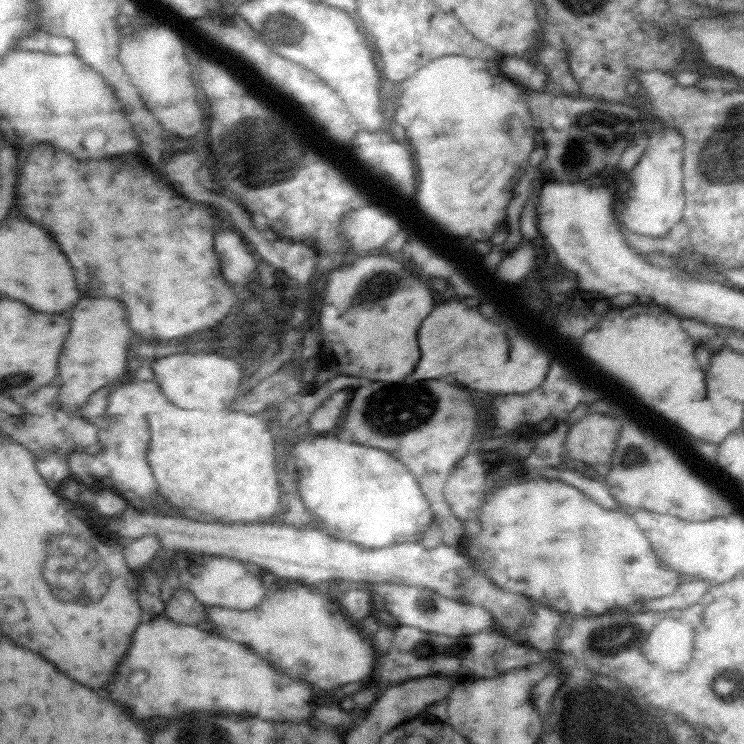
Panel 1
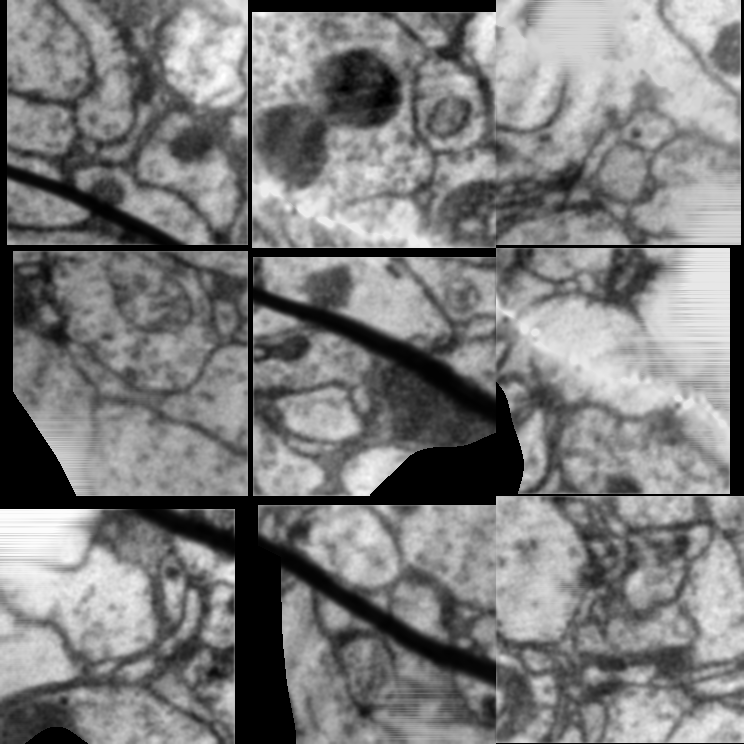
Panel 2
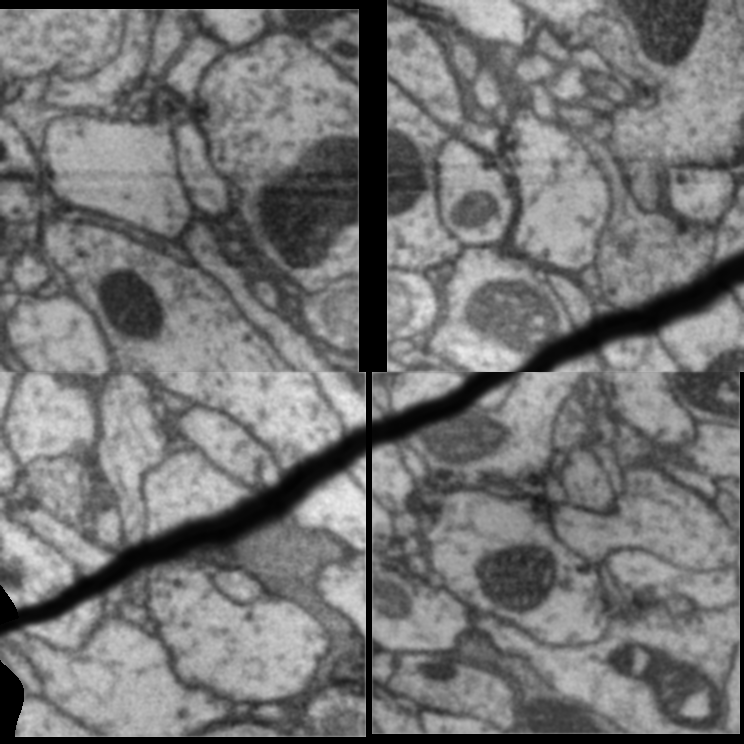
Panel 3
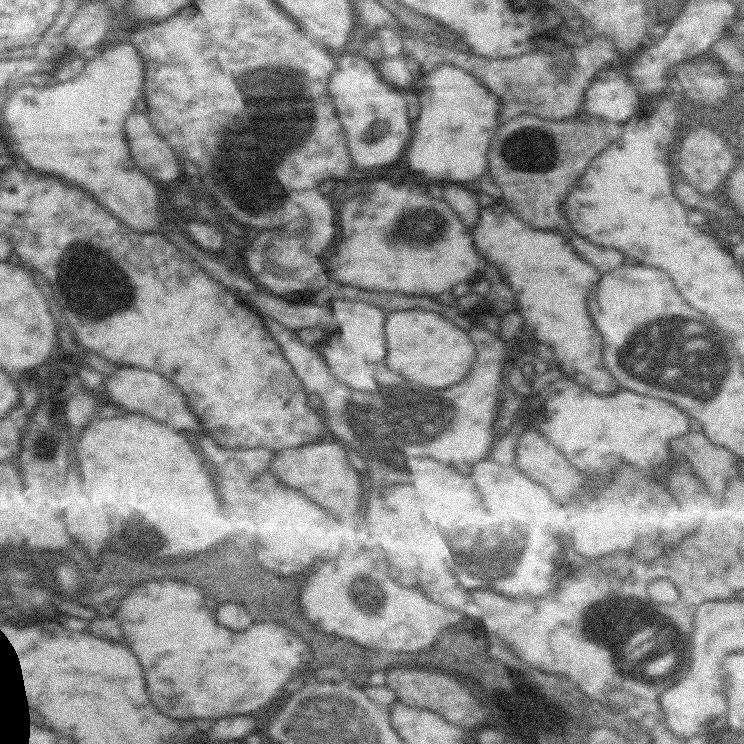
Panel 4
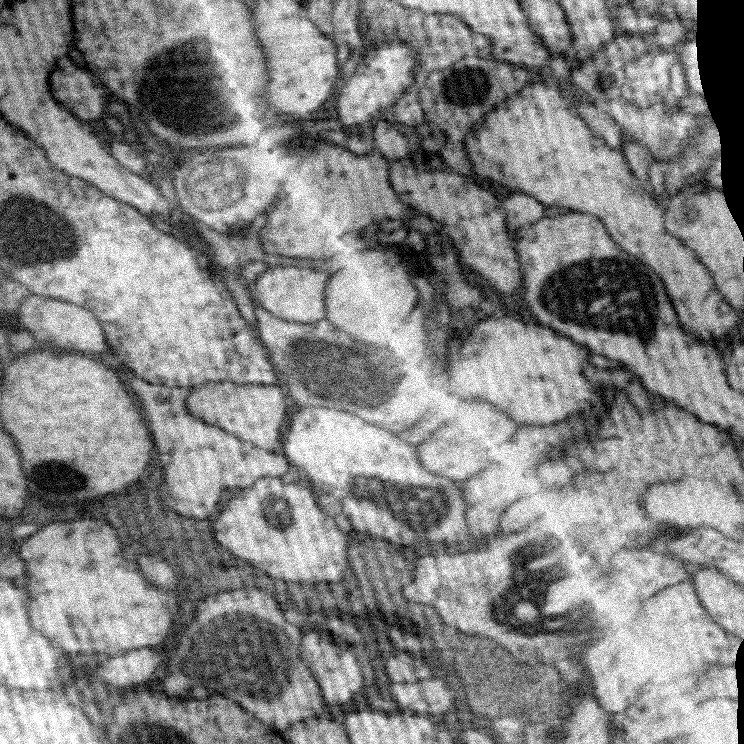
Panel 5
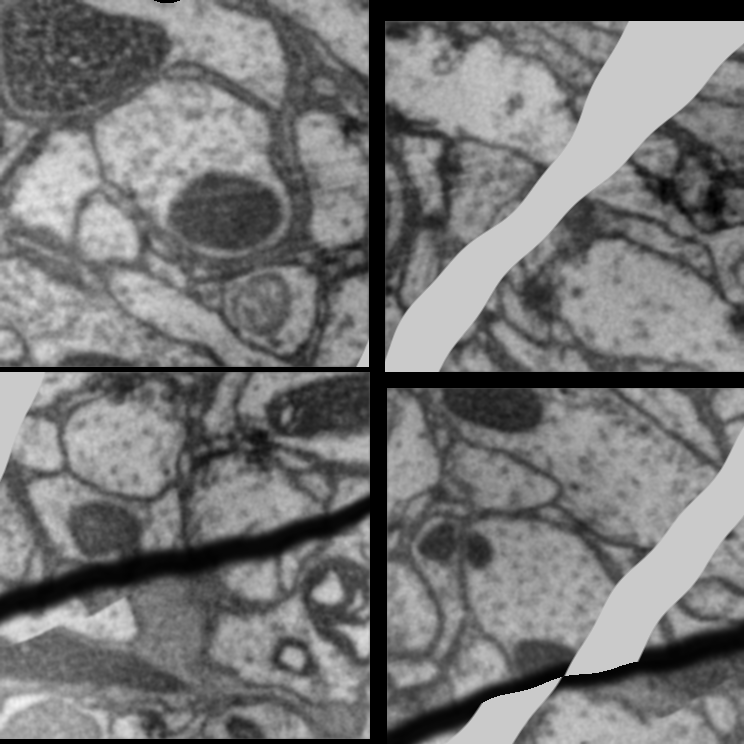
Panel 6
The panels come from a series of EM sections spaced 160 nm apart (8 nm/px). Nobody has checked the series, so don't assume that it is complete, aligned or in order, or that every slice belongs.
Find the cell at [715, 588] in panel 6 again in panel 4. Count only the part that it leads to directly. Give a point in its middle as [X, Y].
[323, 470]

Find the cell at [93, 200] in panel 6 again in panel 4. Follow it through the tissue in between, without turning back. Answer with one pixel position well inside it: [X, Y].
[151, 153]

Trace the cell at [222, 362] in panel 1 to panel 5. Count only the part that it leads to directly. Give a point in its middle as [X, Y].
[64, 327]

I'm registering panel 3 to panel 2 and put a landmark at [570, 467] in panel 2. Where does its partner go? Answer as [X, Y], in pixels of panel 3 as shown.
[72, 262]

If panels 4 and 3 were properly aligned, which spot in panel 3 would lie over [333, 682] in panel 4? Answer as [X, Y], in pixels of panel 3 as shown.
[344, 675]

